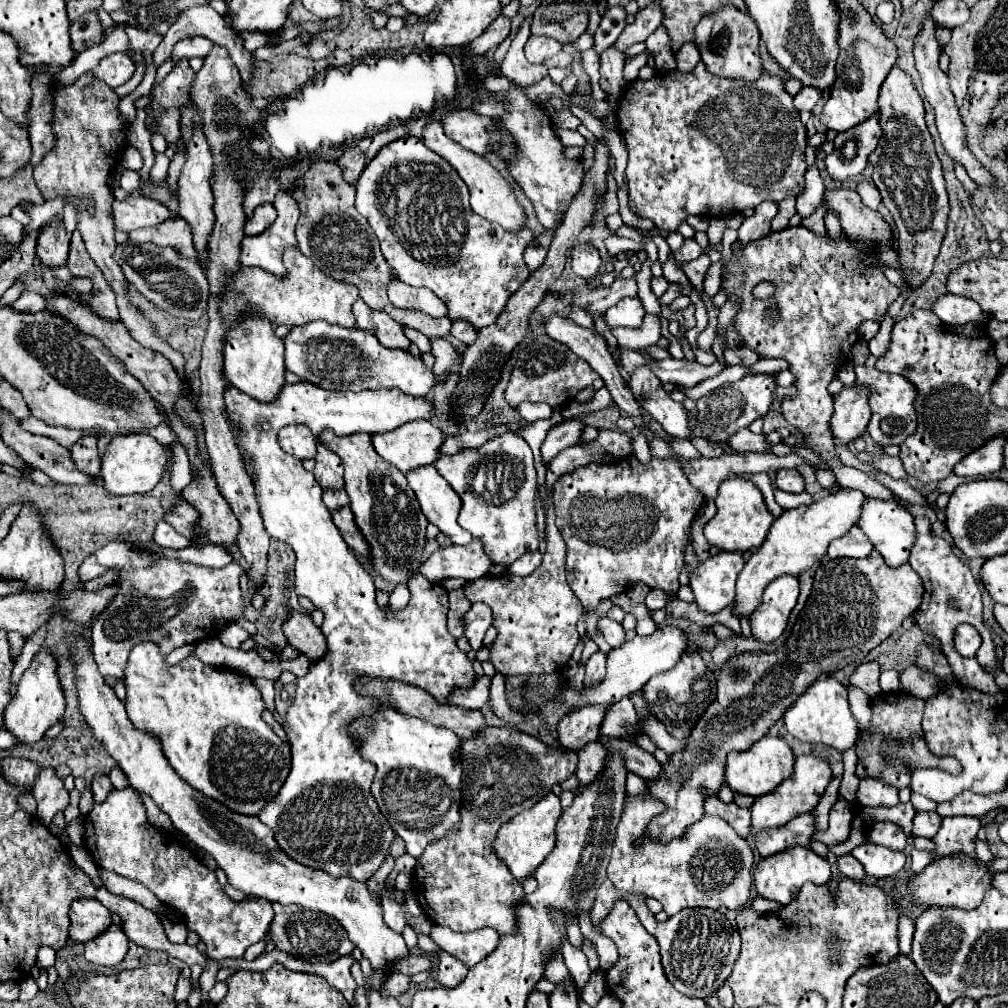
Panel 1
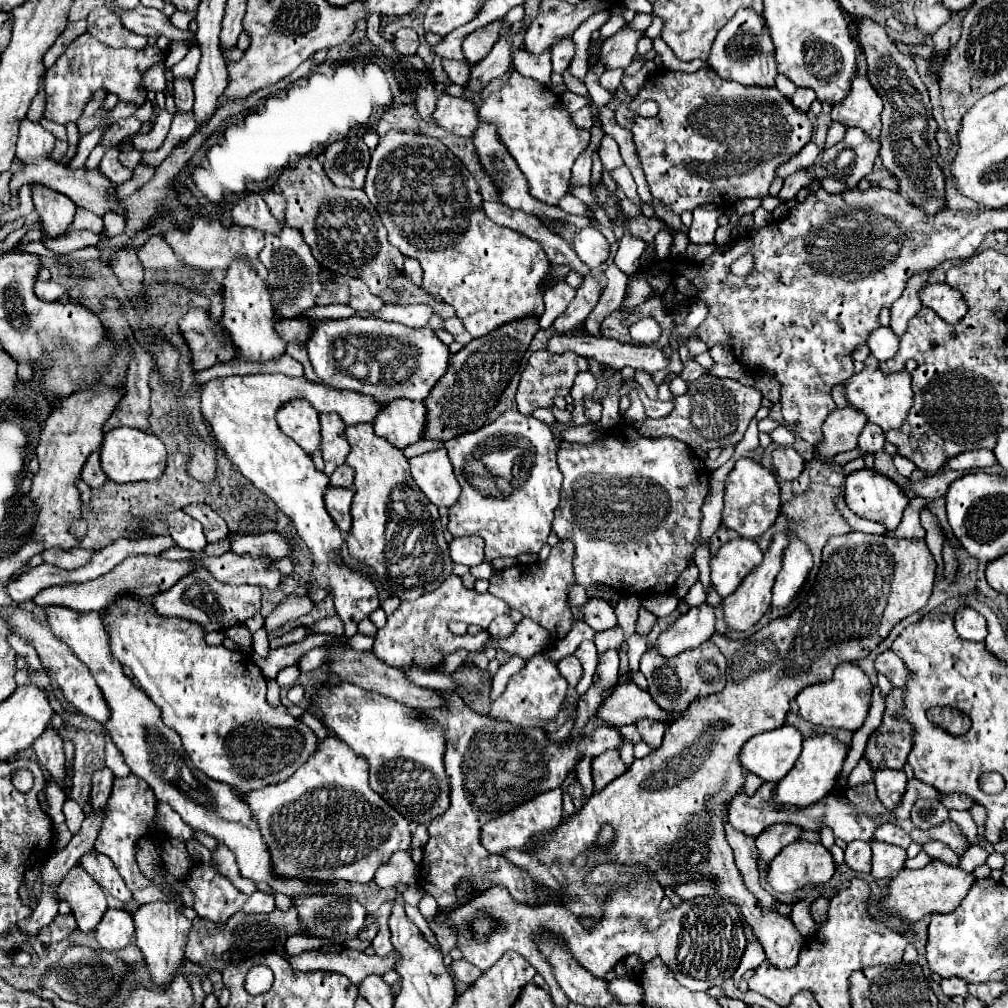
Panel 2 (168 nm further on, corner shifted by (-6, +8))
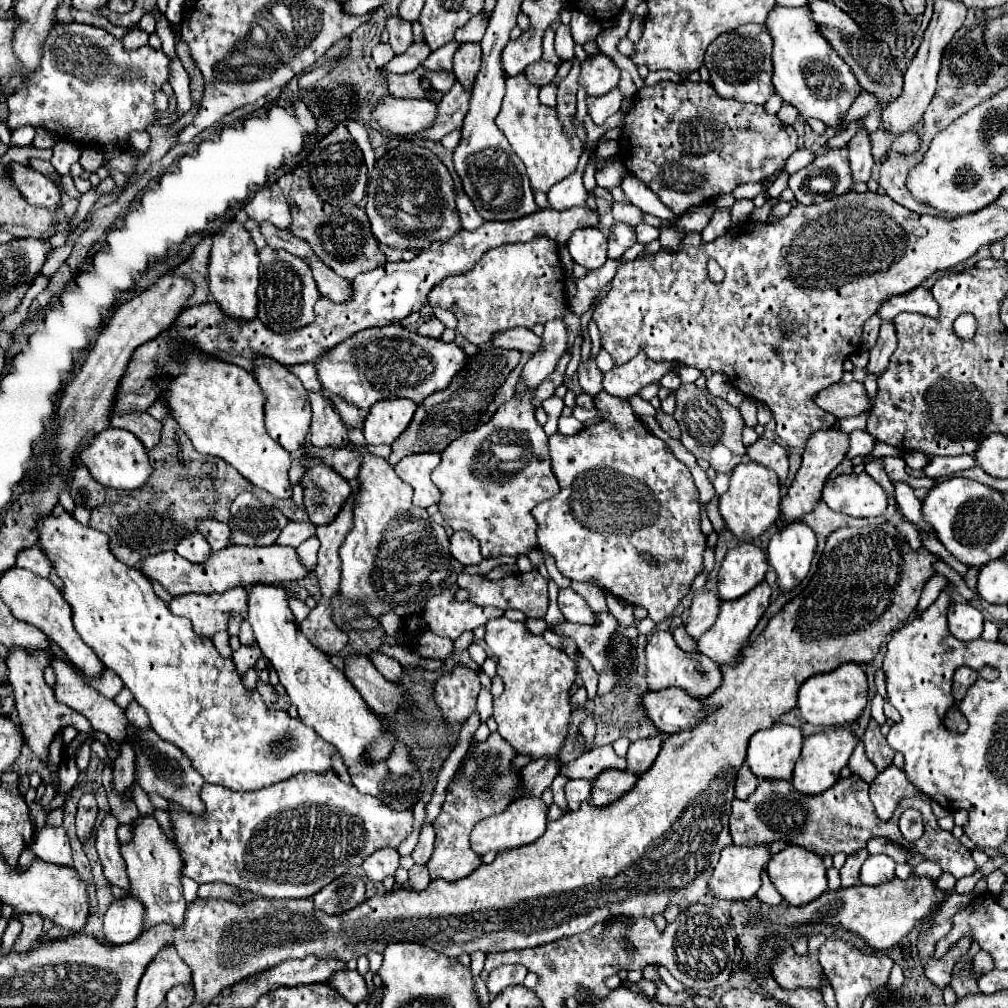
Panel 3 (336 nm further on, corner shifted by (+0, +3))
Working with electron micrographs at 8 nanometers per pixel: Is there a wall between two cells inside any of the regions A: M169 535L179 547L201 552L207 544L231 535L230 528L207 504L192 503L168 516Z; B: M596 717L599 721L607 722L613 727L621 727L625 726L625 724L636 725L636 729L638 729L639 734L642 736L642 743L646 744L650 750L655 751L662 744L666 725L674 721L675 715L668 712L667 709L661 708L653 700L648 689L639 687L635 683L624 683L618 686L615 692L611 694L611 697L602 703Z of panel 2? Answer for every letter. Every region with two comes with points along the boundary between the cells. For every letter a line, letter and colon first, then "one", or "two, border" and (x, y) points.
A: two, border (182, 511), (188, 513), (200, 523), (202, 532), (209, 542)
B: two, border (635, 724), (640, 719), (650, 718), (656, 719), (665, 725)

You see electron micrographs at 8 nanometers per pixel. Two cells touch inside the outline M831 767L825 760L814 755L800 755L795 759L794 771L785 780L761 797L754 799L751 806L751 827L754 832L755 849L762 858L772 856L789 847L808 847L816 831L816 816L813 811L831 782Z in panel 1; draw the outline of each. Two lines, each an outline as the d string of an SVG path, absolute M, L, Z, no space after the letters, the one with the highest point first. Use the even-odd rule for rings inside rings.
M800 755L795 759L794 771L788 780L785 780L761 797L754 799L751 806L751 827L754 833L782 828L797 816L813 813L825 789L831 782L831 767L825 760L817 759L814 755Z
M802 814L782 828L754 833L755 849L762 858L772 856L789 847L808 847L816 831L816 816Z

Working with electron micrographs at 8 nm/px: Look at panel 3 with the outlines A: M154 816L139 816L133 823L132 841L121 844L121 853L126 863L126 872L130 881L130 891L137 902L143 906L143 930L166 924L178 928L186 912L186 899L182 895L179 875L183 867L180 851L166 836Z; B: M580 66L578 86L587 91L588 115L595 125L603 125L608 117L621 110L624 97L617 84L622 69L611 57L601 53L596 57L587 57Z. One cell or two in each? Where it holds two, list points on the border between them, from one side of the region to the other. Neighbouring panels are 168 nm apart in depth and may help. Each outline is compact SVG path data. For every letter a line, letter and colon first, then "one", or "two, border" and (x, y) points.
A: one
B: two, border (616, 88), (613, 87), (599, 96), (587, 95)

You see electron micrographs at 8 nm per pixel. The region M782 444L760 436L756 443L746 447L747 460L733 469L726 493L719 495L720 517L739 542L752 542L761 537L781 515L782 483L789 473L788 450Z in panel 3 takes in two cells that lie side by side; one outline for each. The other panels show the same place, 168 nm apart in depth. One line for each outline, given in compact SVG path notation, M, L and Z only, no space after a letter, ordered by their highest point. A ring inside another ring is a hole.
M760 436L756 443L746 447L746 459L774 471L781 484L786 481L789 473L788 450L782 444Z
M745 460L730 473L726 493L719 495L720 517L724 519L726 529L731 531L739 542L752 542L764 535L780 517L780 505L784 489L774 473L760 463Z

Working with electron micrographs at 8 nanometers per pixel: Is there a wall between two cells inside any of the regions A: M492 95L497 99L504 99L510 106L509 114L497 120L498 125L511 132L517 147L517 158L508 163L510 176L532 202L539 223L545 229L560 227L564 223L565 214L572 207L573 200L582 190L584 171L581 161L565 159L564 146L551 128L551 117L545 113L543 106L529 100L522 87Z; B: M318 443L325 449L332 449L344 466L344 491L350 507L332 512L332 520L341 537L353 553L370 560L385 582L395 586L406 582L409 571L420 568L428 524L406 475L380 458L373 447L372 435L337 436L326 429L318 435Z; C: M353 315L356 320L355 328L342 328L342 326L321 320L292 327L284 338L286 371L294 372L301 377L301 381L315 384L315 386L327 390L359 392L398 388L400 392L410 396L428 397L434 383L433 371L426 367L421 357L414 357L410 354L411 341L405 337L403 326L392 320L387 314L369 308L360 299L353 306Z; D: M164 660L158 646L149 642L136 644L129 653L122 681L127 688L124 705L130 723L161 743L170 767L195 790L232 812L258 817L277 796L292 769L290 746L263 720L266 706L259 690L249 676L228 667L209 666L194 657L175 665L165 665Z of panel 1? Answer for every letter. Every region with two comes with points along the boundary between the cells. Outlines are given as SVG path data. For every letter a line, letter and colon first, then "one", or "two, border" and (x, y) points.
A: one
B: two, border (350, 507), (353, 519), (370, 547), (371, 555), (369, 559)
C: two, border (356, 327), (362, 330), (369, 330), (386, 347), (408, 351)
D: one

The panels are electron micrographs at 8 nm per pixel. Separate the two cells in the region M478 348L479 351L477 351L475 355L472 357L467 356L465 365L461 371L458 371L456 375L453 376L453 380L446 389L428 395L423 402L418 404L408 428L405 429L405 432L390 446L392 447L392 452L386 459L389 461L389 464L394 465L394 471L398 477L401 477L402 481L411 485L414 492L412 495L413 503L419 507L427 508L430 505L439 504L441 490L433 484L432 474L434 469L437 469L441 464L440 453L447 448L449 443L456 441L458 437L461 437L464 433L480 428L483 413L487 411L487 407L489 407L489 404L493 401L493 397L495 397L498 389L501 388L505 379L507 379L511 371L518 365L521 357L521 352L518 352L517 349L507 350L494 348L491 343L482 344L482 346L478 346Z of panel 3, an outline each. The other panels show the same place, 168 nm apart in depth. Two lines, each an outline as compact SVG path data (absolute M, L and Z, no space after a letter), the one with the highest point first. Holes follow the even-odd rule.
M493 344L478 346L479 351L466 359L465 365L453 376L446 389L428 395L418 404L414 417L405 432L391 445L392 452L387 461L394 465L407 455L421 453L442 453L449 443L470 431L480 428L481 417L493 397L501 388L521 357L517 349L494 348Z
M435 452L407 455L395 464L395 473L413 488L414 505L427 508L439 504L441 490L433 484L432 474L440 464L441 455Z

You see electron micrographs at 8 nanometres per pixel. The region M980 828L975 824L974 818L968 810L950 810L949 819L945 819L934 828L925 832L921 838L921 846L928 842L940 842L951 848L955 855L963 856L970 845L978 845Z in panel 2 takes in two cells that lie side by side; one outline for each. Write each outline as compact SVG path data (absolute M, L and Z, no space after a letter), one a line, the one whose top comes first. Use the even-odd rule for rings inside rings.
M950 810L949 819L954 822L956 826L959 826L964 832L965 837L969 839L970 845L978 845L978 835L980 828L975 824L974 818L968 810Z
M945 819L941 824L936 825L934 828L929 828L925 832L925 838L921 838L921 846L928 842L940 842L946 844L951 848L955 855L963 856L967 849L970 848L970 841L965 837L964 832L956 826L950 819Z

